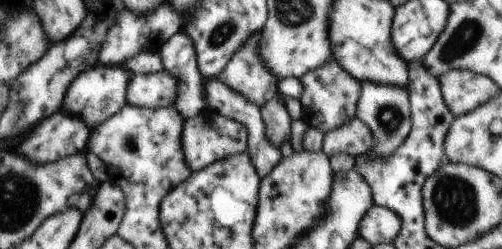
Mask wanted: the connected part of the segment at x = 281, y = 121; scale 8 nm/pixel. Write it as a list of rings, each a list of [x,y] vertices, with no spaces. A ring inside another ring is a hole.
[[[277,92],[276,96],[262,105],[260,112],[266,125],[268,141],[280,150],[280,146],[285,140],[290,141],[291,124],[283,95]]]

